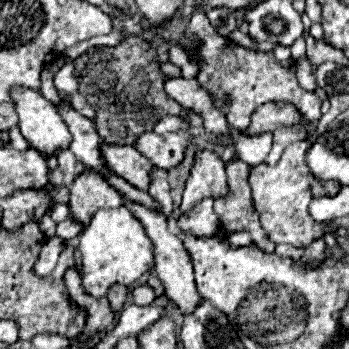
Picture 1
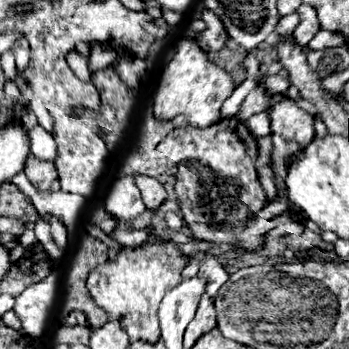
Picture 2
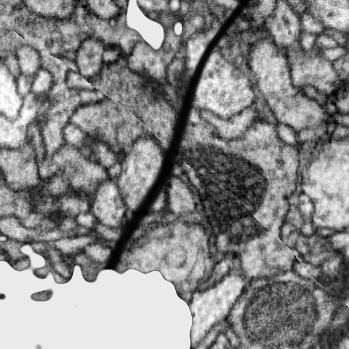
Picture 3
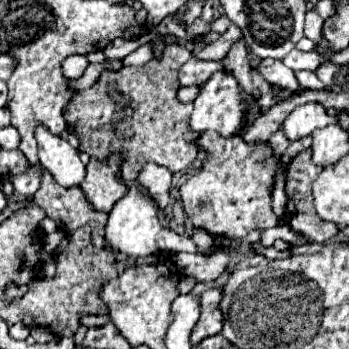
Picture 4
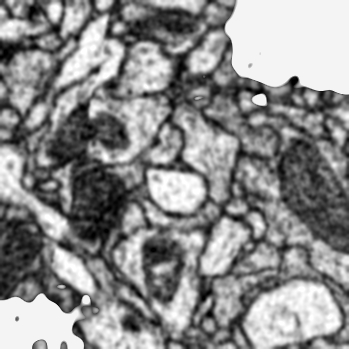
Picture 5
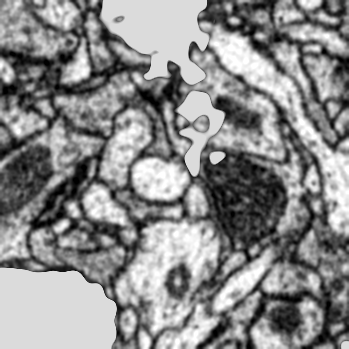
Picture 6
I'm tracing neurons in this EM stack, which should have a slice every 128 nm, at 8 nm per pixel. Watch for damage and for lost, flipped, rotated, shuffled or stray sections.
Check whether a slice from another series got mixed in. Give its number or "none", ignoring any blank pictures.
none

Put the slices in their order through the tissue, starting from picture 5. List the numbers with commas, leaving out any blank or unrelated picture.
5, 6, 3, 2, 4, 1

